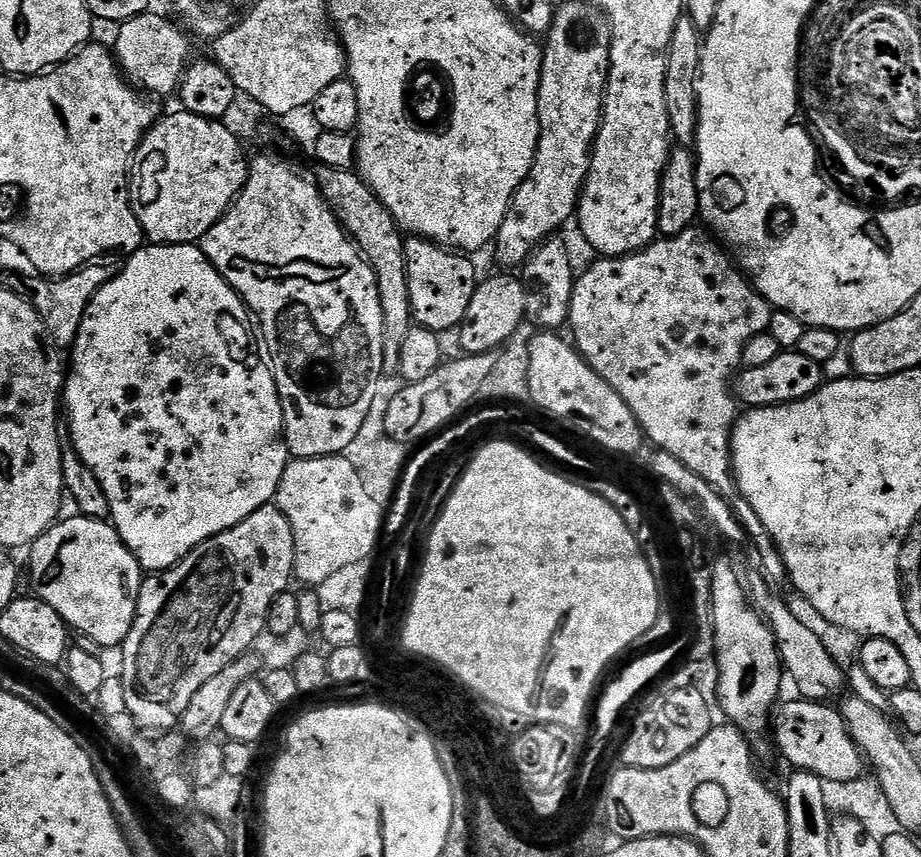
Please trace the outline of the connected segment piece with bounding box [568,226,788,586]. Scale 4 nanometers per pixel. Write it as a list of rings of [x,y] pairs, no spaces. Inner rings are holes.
[[[693,226],[677,236],[657,238],[647,248],[643,248],[641,252],[631,252],[628,256],[597,259],[597,264],[590,265],[585,272],[581,271],[572,291],[572,305],[568,315],[568,324],[570,329],[572,328],[573,336],[571,336],[571,339],[574,341],[576,351],[583,356],[584,361],[617,392],[622,398],[622,402],[626,402],[626,406],[630,406],[630,410],[634,414],[634,418],[640,423],[640,428],[645,437],[651,443],[653,440],[657,449],[668,451],[674,458],[678,458],[683,466],[688,467],[694,474],[700,475],[712,488],[716,488],[727,501],[731,502],[736,519],[744,528],[745,537],[748,540],[752,539],[752,544],[756,547],[756,560],[760,563],[756,563],[758,571],[764,576],[767,584],[777,586],[777,584],[785,583],[788,580],[788,571],[782,562],[782,554],[776,549],[776,544],[770,538],[766,526],[762,526],[758,514],[754,514],[754,510],[744,499],[737,498],[736,477],[732,475],[732,429],[735,428],[738,419],[738,411],[736,412],[738,397],[734,391],[734,377],[741,371],[744,362],[742,350],[746,350],[746,342],[750,342],[750,338],[768,331],[768,323],[774,309],[752,287],[743,271],[730,259],[729,253],[707,231],[704,231],[705,233],[699,232],[698,229],[699,227]]]

